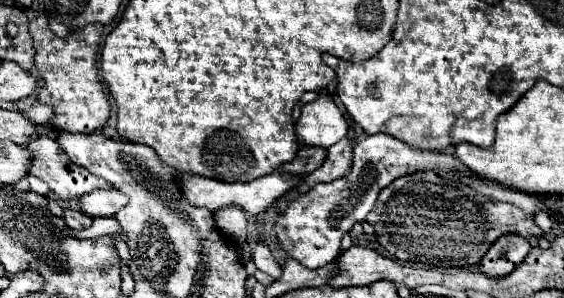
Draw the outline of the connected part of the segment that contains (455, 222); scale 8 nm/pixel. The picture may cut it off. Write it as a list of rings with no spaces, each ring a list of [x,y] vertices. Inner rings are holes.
[[[411,173],[395,179],[387,185],[367,215],[373,225],[377,241],[399,261],[417,261],[437,267],[463,267],[479,263],[485,251],[495,239],[507,233],[523,237],[543,235],[533,223],[531,215],[525,215],[511,203],[497,203],[489,197],[477,195],[463,183],[453,183],[437,173]]]

